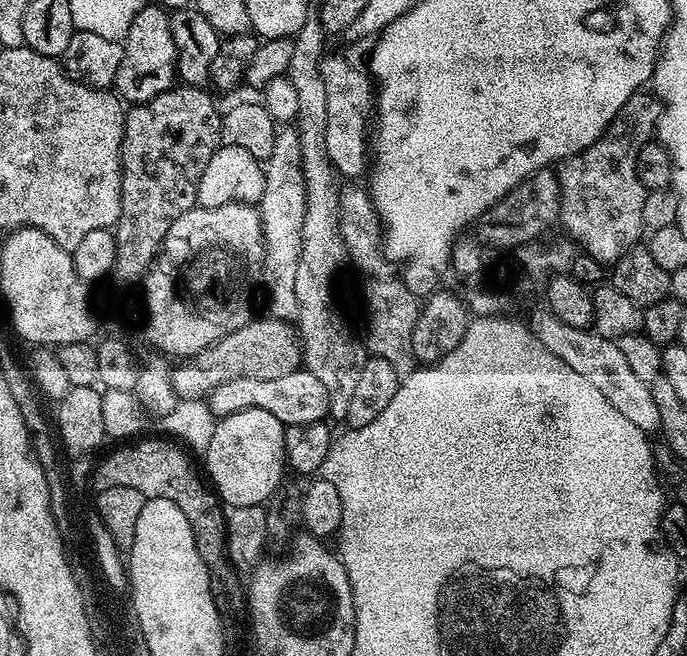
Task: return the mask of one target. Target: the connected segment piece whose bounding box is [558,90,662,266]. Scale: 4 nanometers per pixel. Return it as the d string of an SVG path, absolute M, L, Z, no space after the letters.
M641 90L635 92L618 110L618 114L608 124L608 129L603 132L589 148L578 154L568 157L559 165L560 177L560 215L559 227L568 231L567 239L577 249L582 250L583 255L593 256L601 265L611 266L616 263L622 254L626 254L631 248L641 243L640 235L645 235L646 227L643 222L643 202L646 189L636 173L639 151L646 147L653 139L656 124L660 121L662 105L651 91Z

